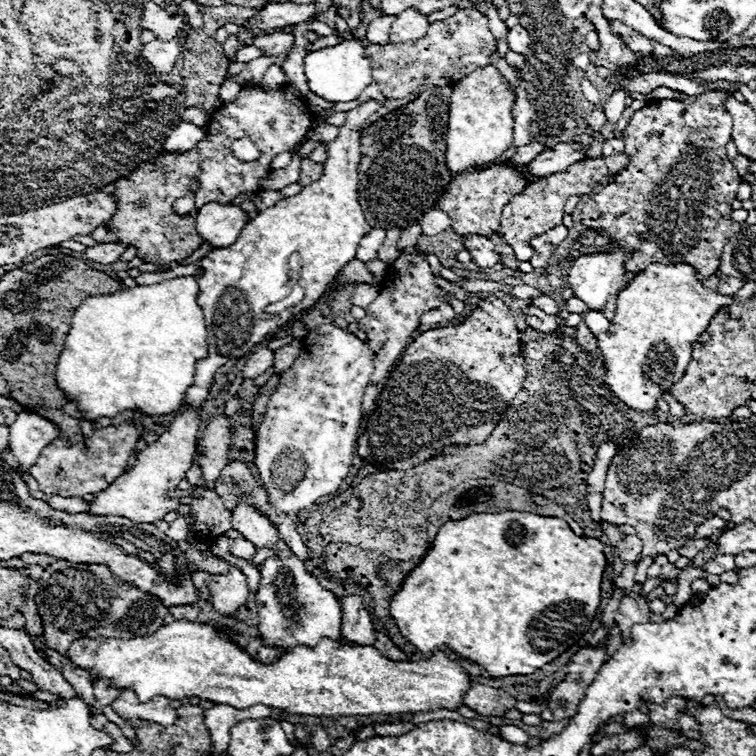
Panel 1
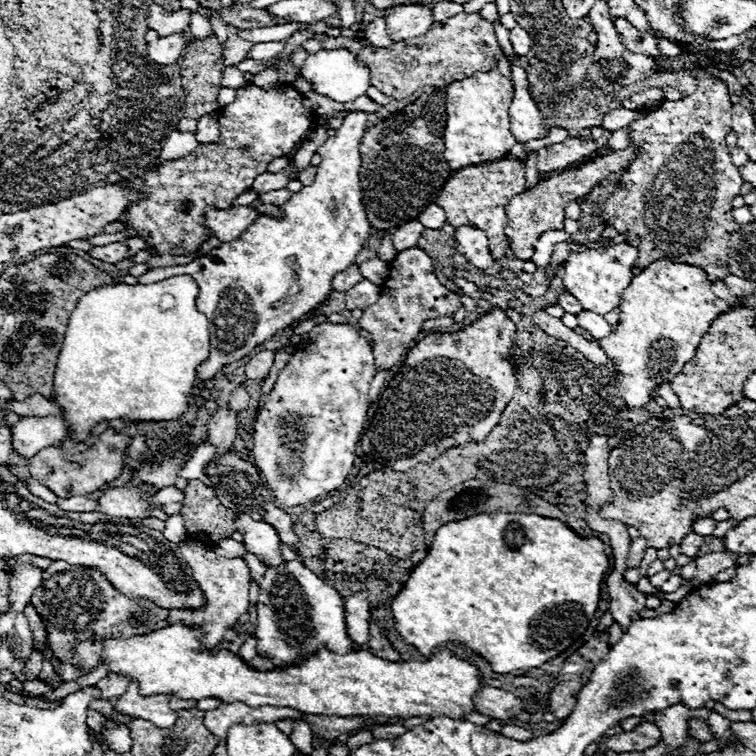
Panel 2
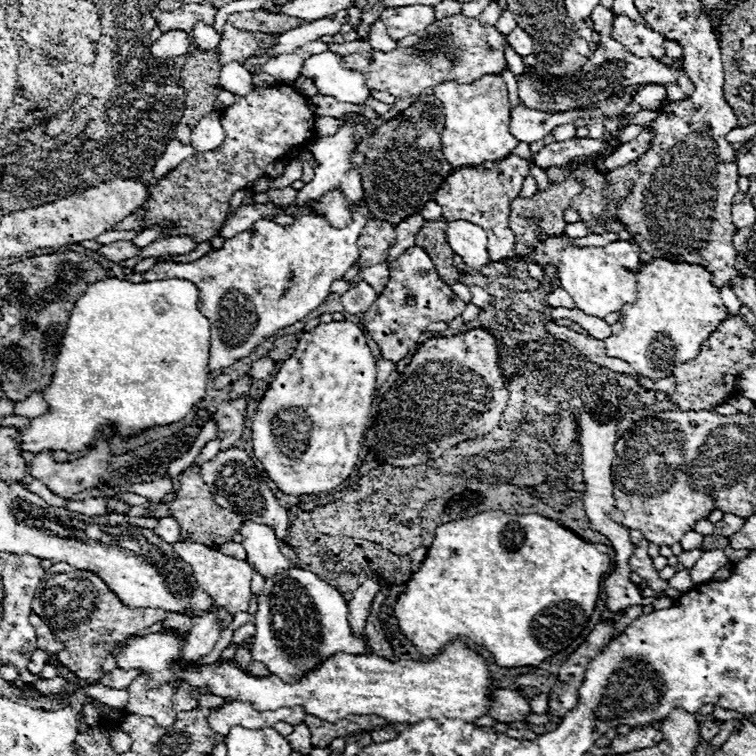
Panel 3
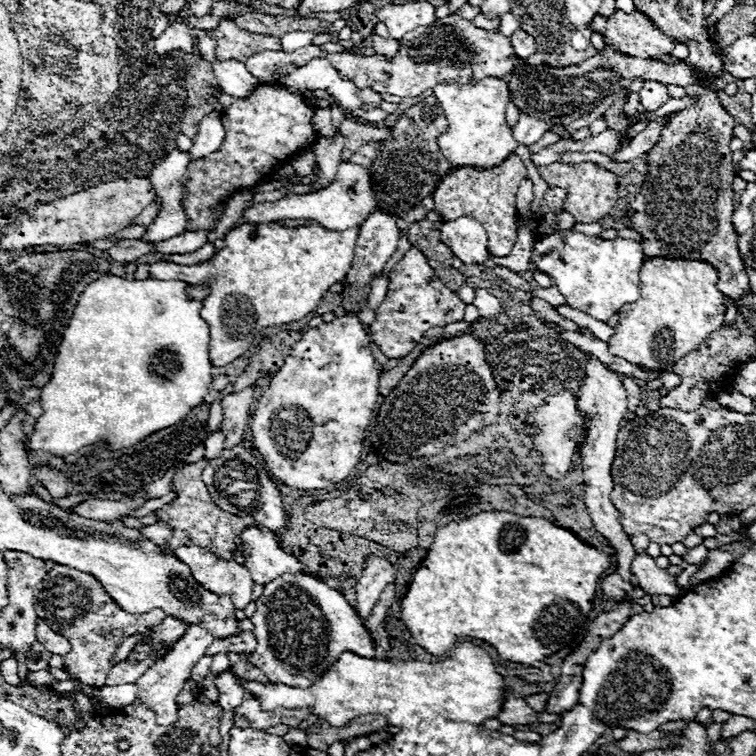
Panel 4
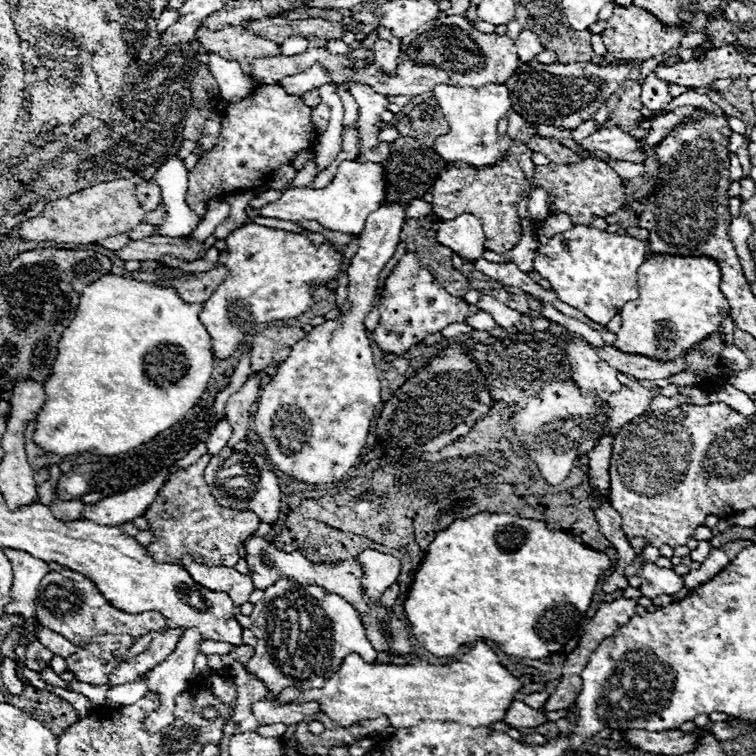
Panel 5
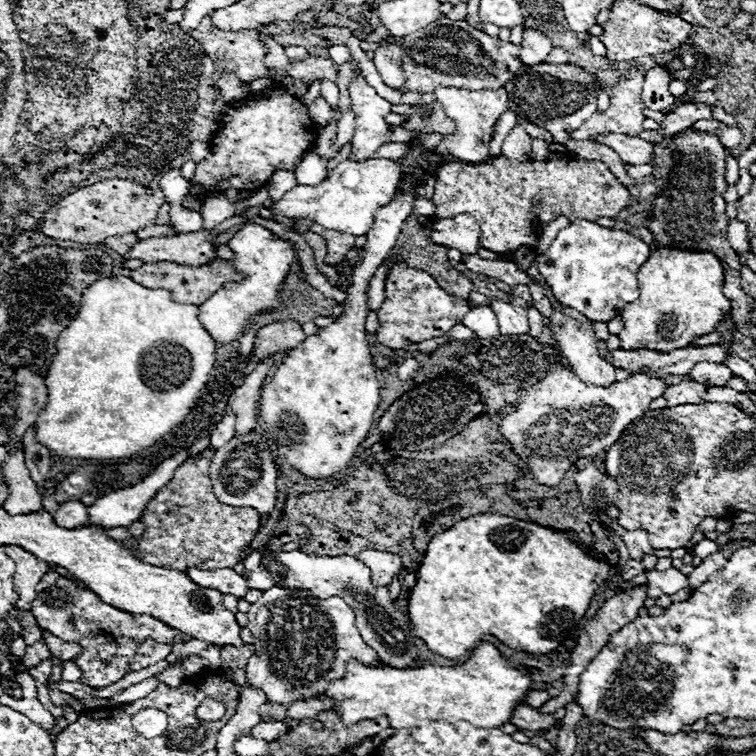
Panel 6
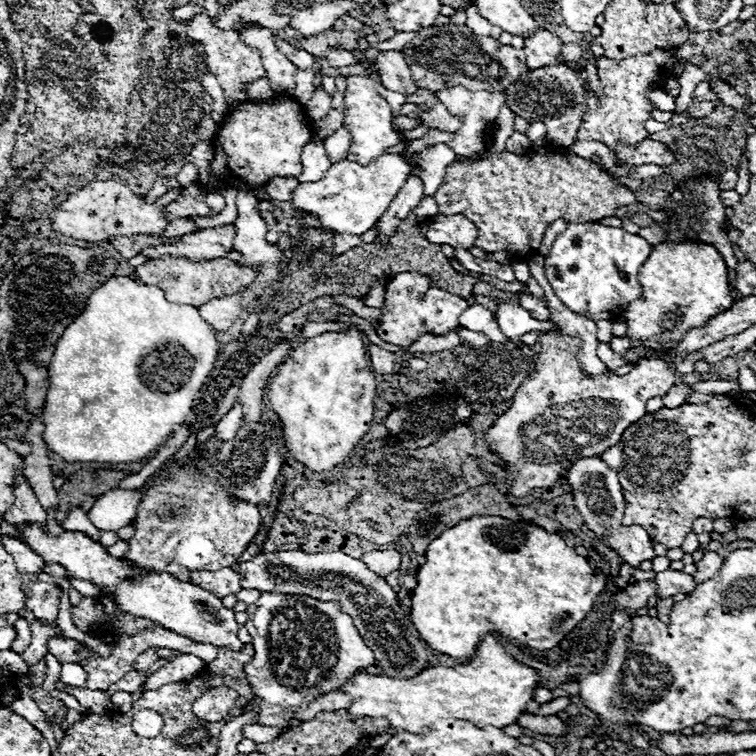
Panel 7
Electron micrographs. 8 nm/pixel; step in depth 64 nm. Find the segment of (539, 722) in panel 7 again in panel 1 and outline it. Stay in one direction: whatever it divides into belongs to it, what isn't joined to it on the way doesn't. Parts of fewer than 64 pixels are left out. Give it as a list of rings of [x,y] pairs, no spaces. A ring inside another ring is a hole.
[[[472,684],[472,688],[464,696],[464,702],[468,708],[476,710],[482,716],[504,716],[508,710],[516,708],[516,698],[512,698],[504,690],[484,684]]]

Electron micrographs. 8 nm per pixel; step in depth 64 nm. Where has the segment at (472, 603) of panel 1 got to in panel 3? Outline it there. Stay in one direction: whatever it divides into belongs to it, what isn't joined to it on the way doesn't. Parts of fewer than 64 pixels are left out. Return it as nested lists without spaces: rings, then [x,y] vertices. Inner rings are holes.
[[[482,512],[476,514],[474,518],[464,518],[458,522],[450,522],[446,526],[438,526],[436,536],[432,546],[428,548],[426,558],[422,560],[420,568],[412,574],[412,578],[406,582],[406,592],[398,598],[394,612],[398,618],[398,626],[404,632],[404,636],[424,654],[424,656],[436,656],[440,654],[440,650],[454,642],[456,638],[464,638],[468,642],[476,642],[480,646],[484,646],[496,660],[496,664],[500,668],[518,668],[518,666],[536,666],[540,662],[544,662],[546,658],[554,656],[556,652],[568,648],[586,628],[596,600],[598,600],[598,588],[602,582],[602,576],[610,570],[610,556],[606,554],[607,546],[596,544],[582,540],[580,536],[576,536],[574,532],[570,532],[568,528],[560,526],[558,522],[538,516],[538,514],[526,514],[526,516],[518,516],[518,514],[506,514],[506,512]]]

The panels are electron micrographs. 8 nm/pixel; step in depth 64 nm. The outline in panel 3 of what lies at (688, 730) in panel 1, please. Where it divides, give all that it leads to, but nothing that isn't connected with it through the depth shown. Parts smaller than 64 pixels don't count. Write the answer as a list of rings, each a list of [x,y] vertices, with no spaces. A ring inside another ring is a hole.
[[[706,720],[706,722],[700,722],[700,734],[706,742],[710,742],[720,730],[720,724],[718,722],[712,722],[712,720]]]

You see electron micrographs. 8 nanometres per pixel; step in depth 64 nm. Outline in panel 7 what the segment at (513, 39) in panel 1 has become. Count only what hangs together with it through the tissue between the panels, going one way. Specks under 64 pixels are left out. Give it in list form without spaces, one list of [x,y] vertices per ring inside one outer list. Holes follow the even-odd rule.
[[[538,30],[532,38],[524,40],[524,56],[526,56],[526,66],[530,70],[534,68],[544,68],[544,66],[564,66],[568,64],[562,54],[562,40],[548,32],[548,30]]]

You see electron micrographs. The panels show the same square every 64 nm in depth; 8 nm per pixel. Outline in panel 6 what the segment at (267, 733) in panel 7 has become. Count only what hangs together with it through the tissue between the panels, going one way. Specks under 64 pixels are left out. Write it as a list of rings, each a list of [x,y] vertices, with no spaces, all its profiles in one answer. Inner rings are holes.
[[[260,722],[256,728],[250,730],[250,734],[254,738],[272,742],[272,740],[280,738],[282,734],[286,734],[286,730],[288,730],[288,724],[284,724],[284,722]]]

